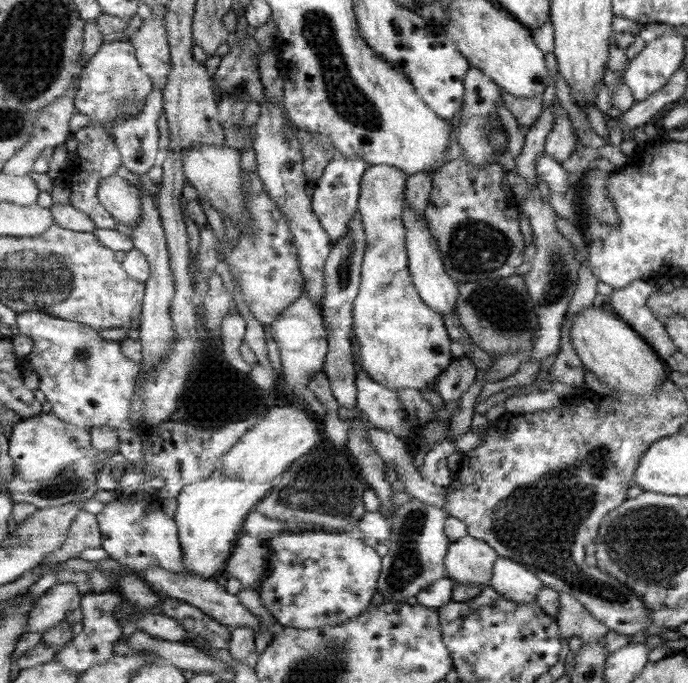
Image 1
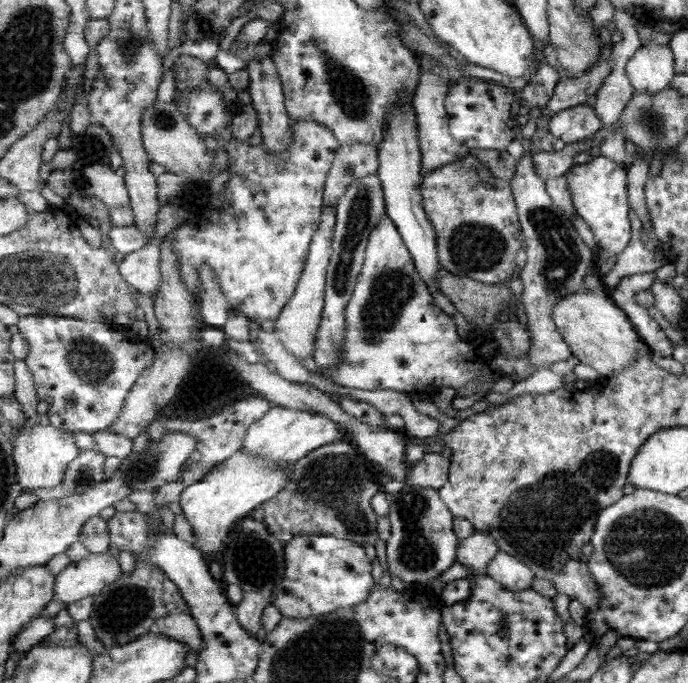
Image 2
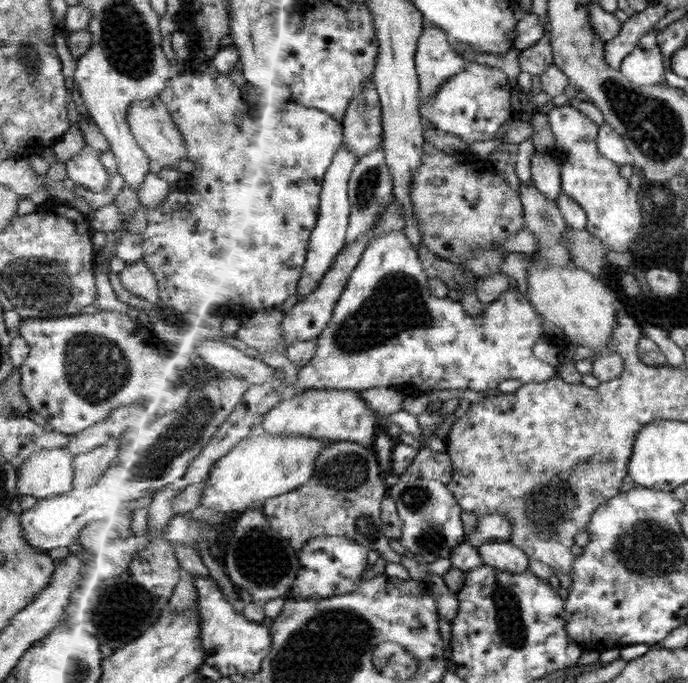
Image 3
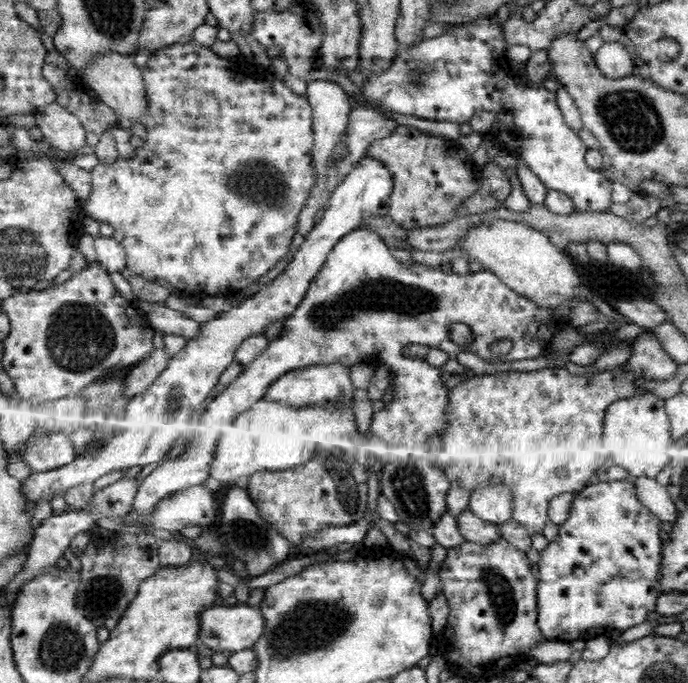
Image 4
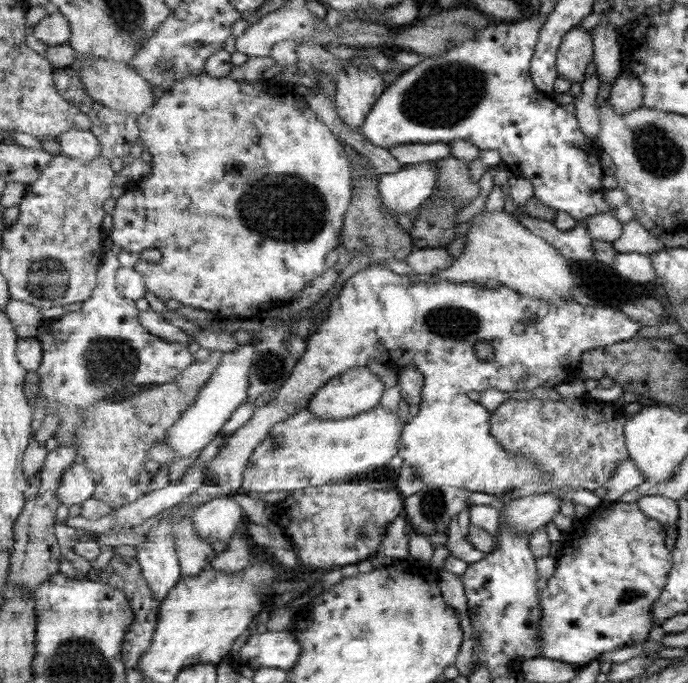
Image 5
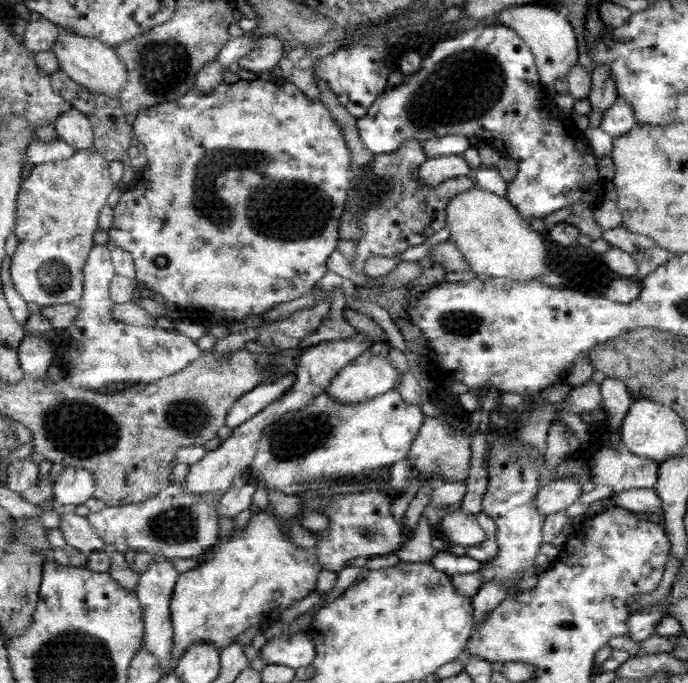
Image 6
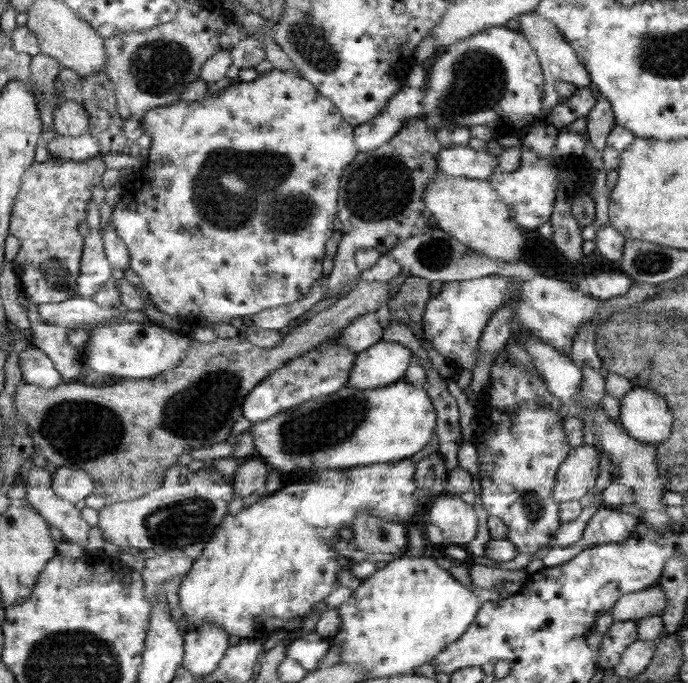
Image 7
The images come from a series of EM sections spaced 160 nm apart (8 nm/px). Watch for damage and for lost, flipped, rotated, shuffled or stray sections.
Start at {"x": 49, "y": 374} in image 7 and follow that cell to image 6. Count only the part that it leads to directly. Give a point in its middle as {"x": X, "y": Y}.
{"x": 37, "y": 355}

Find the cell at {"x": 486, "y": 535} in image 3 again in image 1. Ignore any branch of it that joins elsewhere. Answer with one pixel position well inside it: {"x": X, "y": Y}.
{"x": 470, "y": 561}

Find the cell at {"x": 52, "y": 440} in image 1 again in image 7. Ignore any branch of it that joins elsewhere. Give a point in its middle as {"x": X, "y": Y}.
{"x": 71, "y": 484}

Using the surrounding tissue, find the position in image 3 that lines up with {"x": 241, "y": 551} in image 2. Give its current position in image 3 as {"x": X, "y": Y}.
{"x": 242, "y": 547}

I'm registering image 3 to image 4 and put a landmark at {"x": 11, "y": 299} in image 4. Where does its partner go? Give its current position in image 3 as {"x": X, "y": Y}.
{"x": 33, "y": 330}

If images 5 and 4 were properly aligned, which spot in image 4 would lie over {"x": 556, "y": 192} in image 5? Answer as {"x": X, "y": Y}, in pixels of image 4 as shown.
{"x": 534, "y": 172}

